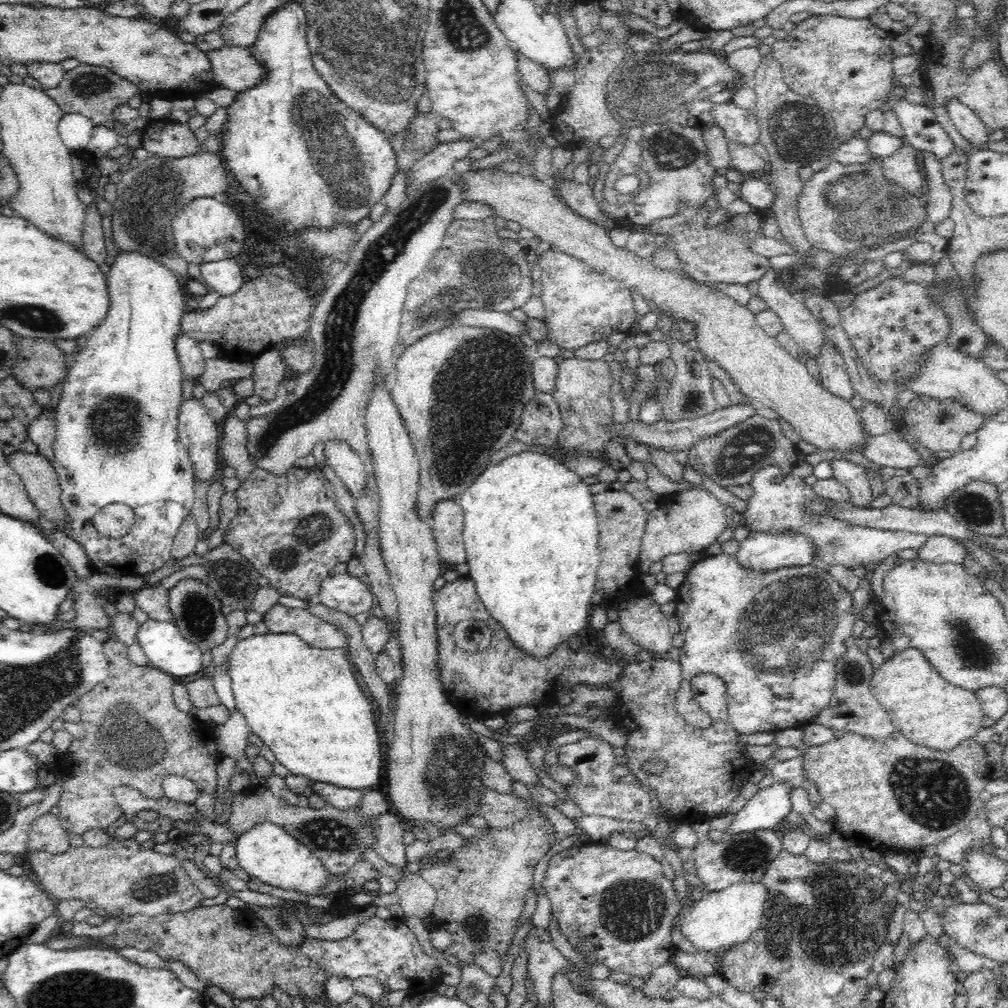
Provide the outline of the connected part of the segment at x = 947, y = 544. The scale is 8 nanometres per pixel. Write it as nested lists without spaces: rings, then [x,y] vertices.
[[[929,536],[917,550],[918,559],[934,564],[963,564],[966,547],[946,536]]]

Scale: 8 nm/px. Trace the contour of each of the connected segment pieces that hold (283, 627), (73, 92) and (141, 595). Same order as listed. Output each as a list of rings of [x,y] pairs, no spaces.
[[[278,603],[264,614],[262,621],[270,633],[296,635],[316,648],[345,649],[347,646],[345,632],[310,614],[308,609],[288,608]]]
[[[80,63],[76,68],[65,71],[60,84],[45,93],[58,104],[63,113],[81,114],[89,118],[94,126],[100,126],[110,125],[113,122],[114,108],[120,104],[128,104],[128,100],[134,98],[138,90],[135,84],[106,67]]]
[[[147,585],[131,594],[136,600],[136,606],[146,612],[150,619],[158,622],[173,622],[173,614],[169,611],[167,603],[168,593],[169,591],[162,587]]]

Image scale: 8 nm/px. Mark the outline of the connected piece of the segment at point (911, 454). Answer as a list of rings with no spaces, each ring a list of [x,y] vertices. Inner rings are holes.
[[[892,428],[881,436],[870,437],[862,454],[869,461],[892,468],[914,468],[925,462],[899,430]]]

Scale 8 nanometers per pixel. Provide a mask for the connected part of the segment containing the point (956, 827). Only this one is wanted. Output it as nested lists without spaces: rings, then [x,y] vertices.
[[[802,727],[784,728],[784,730],[775,731],[775,743],[778,747],[792,747],[797,748],[803,754],[805,760],[803,762],[803,770],[808,781],[812,781],[822,801],[830,804],[836,811],[835,821],[833,824],[834,831],[840,833],[842,836],[855,842],[856,844],[870,847],[876,851],[890,851],[891,849],[898,852],[918,851],[922,846],[938,845],[948,836],[952,836],[960,830],[964,830],[970,826],[970,822],[978,816],[978,812],[984,808],[985,803],[981,802],[979,795],[985,786],[992,781],[990,775],[990,764],[984,747],[980,743],[976,743],[972,738],[960,741],[953,749],[948,751],[932,750],[931,748],[920,746],[910,742],[898,730],[894,731],[887,739],[872,739],[870,737],[858,735],[858,733],[847,732],[842,737],[834,737],[832,740],[818,746],[810,746],[804,743],[804,729]]]

